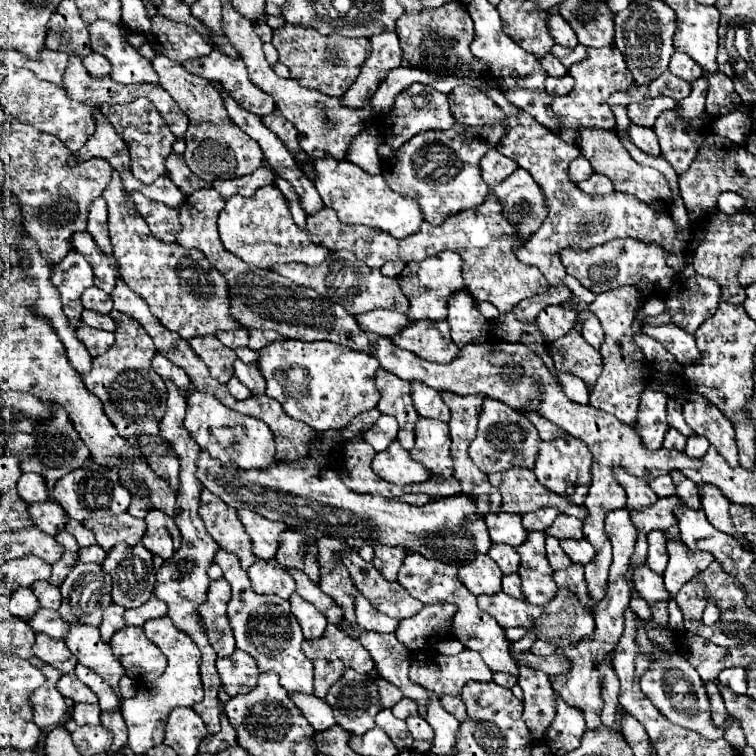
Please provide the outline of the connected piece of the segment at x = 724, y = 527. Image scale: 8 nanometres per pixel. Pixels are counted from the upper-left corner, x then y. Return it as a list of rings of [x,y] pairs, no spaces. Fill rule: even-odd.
[[[700,486],[698,490],[700,490],[700,500],[702,500],[702,510],[704,514],[708,514],[708,522],[712,522],[716,530],[734,536],[746,550],[750,550],[750,544],[740,534],[736,534],[736,528],[728,514],[730,502],[728,498],[724,498],[722,490],[718,490],[716,486]]]

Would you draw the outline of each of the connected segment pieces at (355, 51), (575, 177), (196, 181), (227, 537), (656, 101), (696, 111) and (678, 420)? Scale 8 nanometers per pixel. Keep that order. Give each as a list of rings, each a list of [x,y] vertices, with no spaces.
[[[292,24],[274,30],[272,44],[278,50],[280,62],[290,68],[292,80],[296,80],[300,86],[314,88],[320,90],[322,94],[336,96],[336,98],[344,96],[344,92],[352,86],[352,82],[360,74],[360,66],[370,54],[370,40],[344,38],[340,34],[320,36],[320,32],[314,28],[292,26]]]
[[[580,154],[574,162],[570,162],[570,180],[572,182],[582,182],[582,180],[586,180],[590,174],[592,174],[594,170],[592,170],[592,166],[590,166],[590,162]]]
[[[172,152],[166,158],[166,174],[180,188],[180,192],[186,194],[186,196],[188,194],[194,194],[196,190],[202,190],[202,188],[208,188],[210,186],[202,178],[196,178],[192,174],[192,170],[188,170],[188,164],[184,162],[182,154],[176,154],[176,152]]]
[[[202,490],[200,498],[200,516],[208,534],[218,542],[220,548],[240,558],[242,570],[248,570],[256,562],[256,556],[252,554],[252,542],[244,532],[244,526],[238,520],[236,510],[224,504],[218,496],[214,496],[208,490]]]
[[[668,96],[646,98],[644,102],[632,102],[632,106],[628,106],[628,118],[632,124],[638,124],[638,126],[654,126],[654,120],[664,110],[672,110],[674,106],[676,106],[676,100]]]
[[[698,78],[696,82],[692,82],[692,92],[690,92],[690,96],[686,96],[686,98],[680,102],[684,120],[692,120],[692,118],[698,118],[700,114],[704,114],[706,90],[708,90],[708,82],[704,82],[704,78]]]
[[[668,402],[668,424],[672,428],[676,428],[678,432],[682,432],[684,436],[694,436],[692,428],[686,424],[686,420],[682,416],[682,406],[678,402]]]

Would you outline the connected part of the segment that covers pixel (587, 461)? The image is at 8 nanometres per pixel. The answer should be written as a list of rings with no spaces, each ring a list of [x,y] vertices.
[[[566,434],[566,436],[552,440],[552,442],[540,442],[540,454],[538,454],[538,462],[534,468],[538,482],[544,488],[548,488],[550,492],[560,494],[564,498],[570,498],[570,502],[576,506],[582,506],[584,498],[588,494],[590,468],[592,468],[592,454],[582,440]]]

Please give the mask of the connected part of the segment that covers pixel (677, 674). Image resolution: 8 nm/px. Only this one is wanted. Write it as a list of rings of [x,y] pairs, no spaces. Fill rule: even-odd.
[[[640,622],[640,628],[638,628],[638,644],[642,648],[642,652],[648,656],[648,662],[650,662],[650,668],[646,670],[646,674],[642,676],[640,680],[640,688],[644,690],[644,694],[648,696],[648,700],[672,722],[672,724],[678,724],[682,728],[688,728],[688,730],[694,730],[698,734],[704,734],[704,738],[724,738],[724,728],[718,728],[714,726],[712,718],[710,718],[710,698],[706,694],[706,688],[704,688],[704,682],[700,680],[700,676],[696,674],[696,670],[692,666],[688,666],[686,658],[680,656],[680,654],[668,654],[668,652],[662,652],[662,650],[656,650],[652,648],[652,642],[650,638],[646,636],[646,630]],[[686,680],[686,696],[680,694],[678,686],[680,682]]]

